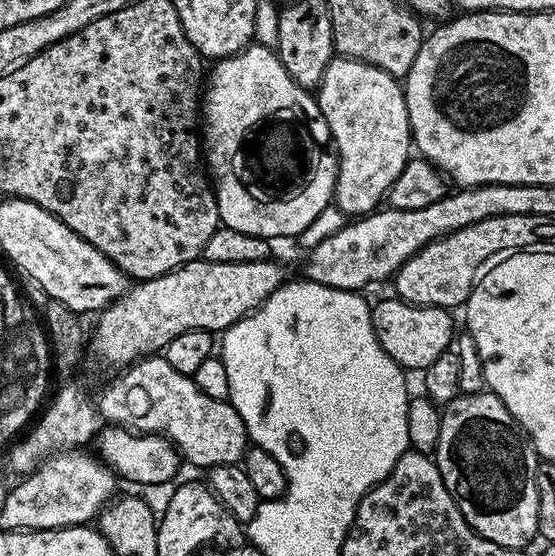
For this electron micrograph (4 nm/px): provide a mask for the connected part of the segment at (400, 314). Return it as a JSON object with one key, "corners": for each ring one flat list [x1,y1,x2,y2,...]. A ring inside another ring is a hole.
{"corners":[[398,297,390,298,372,306,372,323,378,343,404,370,426,370,450,348,449,343,454,340,452,314,444,307,419,307]]}

